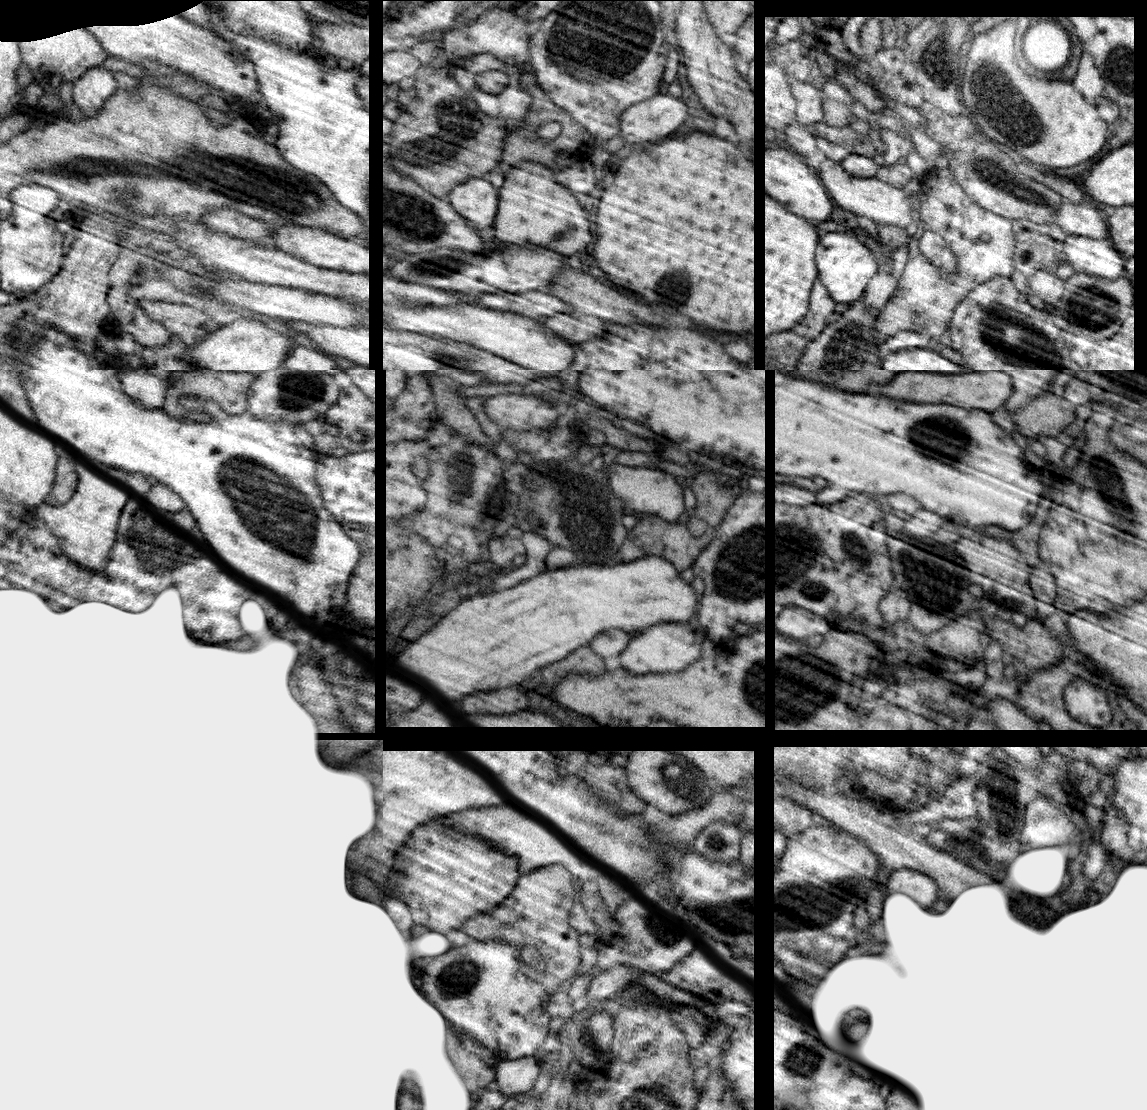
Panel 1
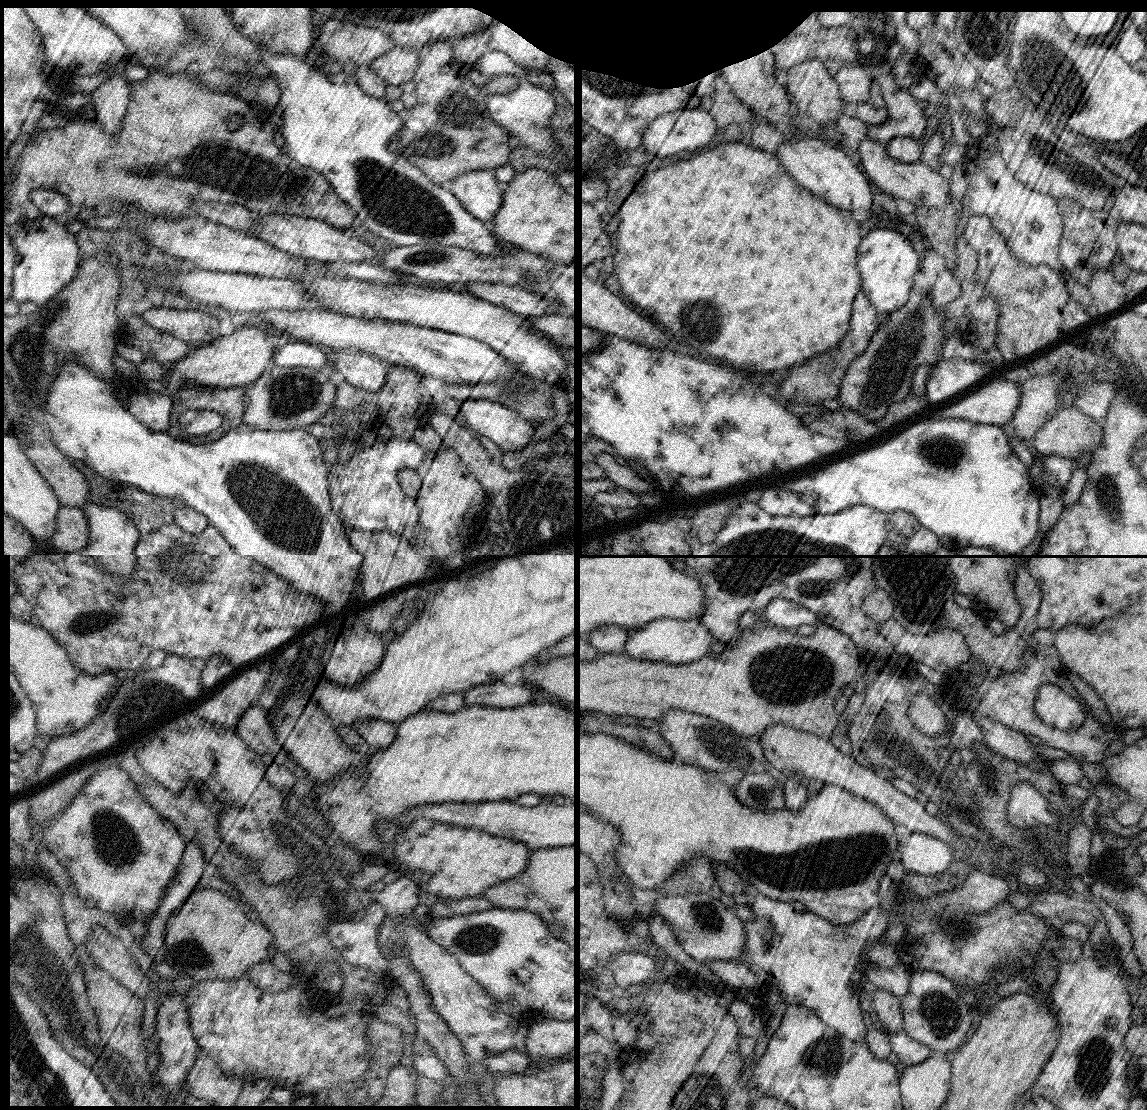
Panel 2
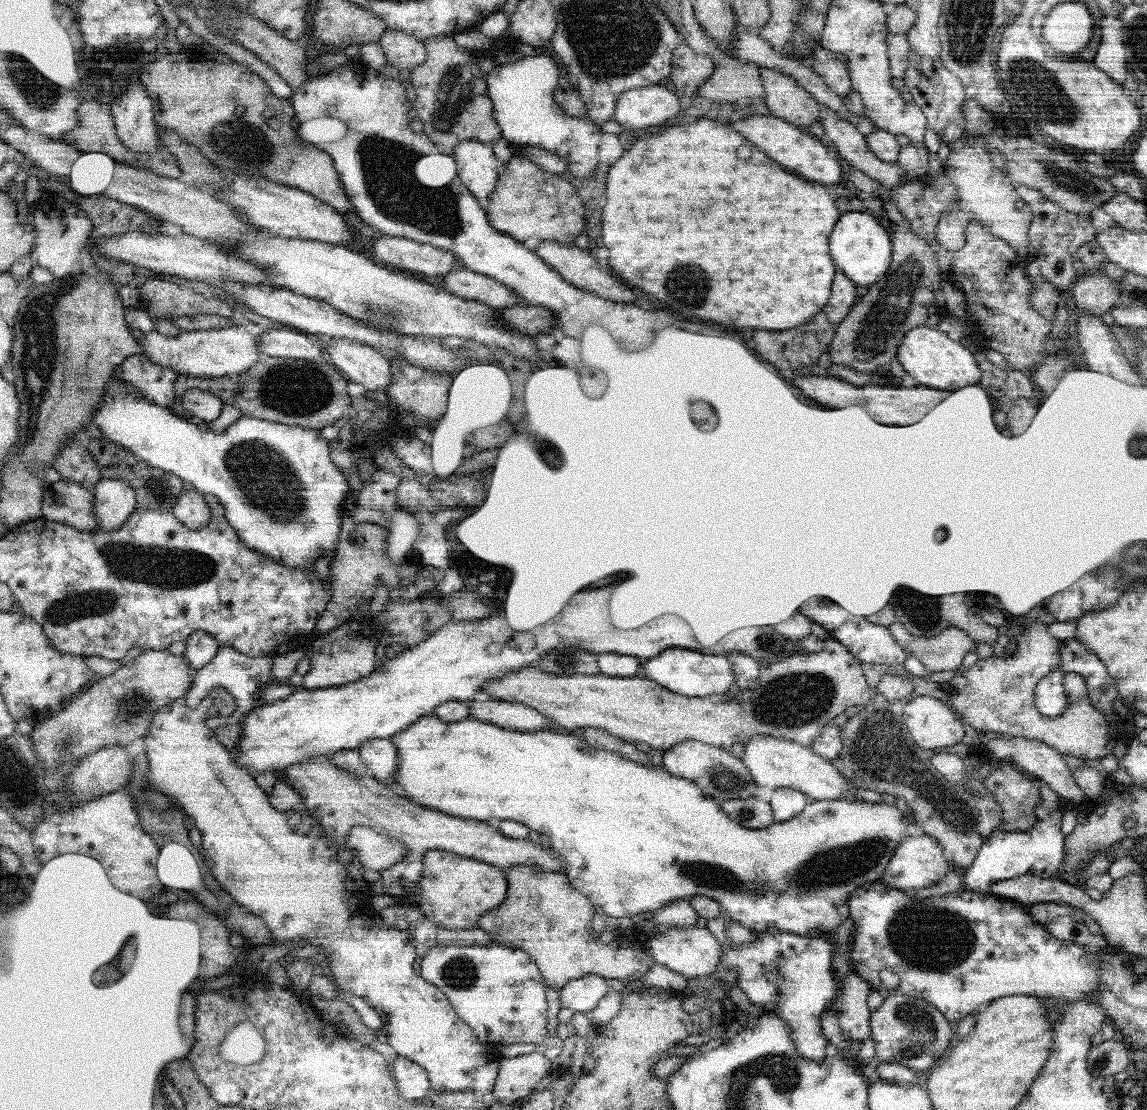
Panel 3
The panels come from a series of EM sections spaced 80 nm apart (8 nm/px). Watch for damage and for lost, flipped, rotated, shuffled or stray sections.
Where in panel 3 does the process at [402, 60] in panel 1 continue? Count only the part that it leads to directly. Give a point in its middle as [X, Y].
[405, 52]

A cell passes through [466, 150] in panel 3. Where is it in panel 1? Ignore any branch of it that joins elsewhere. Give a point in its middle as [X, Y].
[477, 199]

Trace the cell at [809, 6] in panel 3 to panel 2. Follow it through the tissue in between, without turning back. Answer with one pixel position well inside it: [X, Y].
[838, 46]

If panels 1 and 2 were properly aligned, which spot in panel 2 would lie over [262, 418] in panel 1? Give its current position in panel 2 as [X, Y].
[264, 426]

